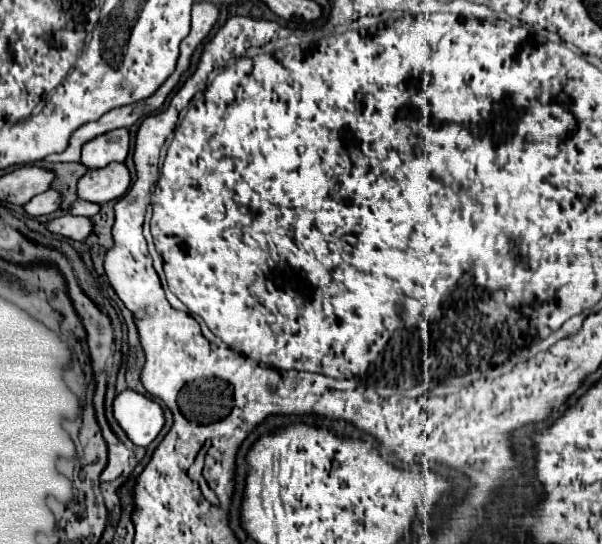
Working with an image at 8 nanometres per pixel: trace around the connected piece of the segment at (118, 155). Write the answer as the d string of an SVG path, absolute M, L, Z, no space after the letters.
M116 129L82 145L80 163L88 169L102 169L110 163L124 163L128 155L128 129Z

